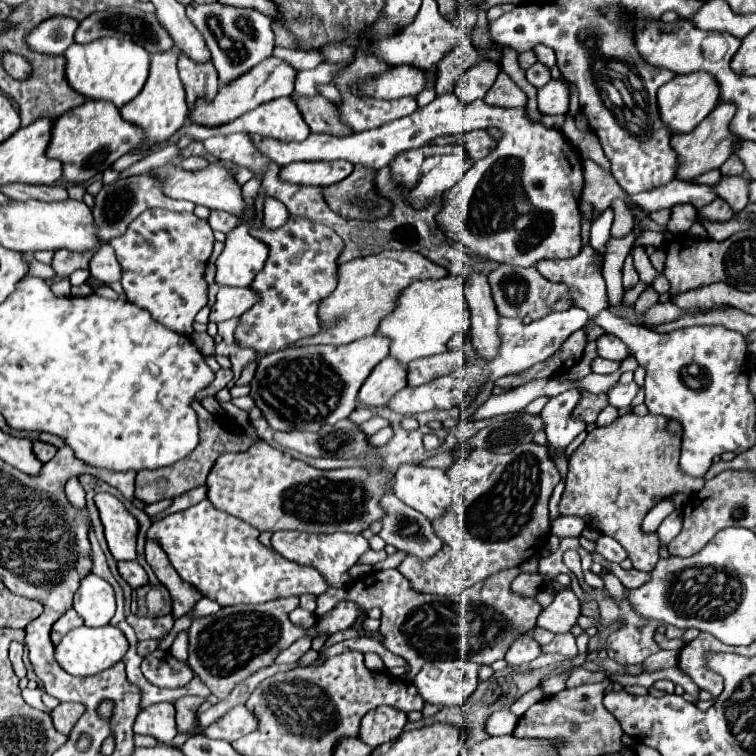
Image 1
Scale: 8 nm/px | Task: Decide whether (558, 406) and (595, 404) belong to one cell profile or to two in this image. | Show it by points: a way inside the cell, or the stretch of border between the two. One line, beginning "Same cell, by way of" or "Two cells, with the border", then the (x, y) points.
Two cells, with the border (584, 391), (580, 403), (576, 406), (576, 409), (573, 409), (573, 415), (576, 415), (579, 419), (584, 420), (584, 422), (587, 423), (587, 425)

